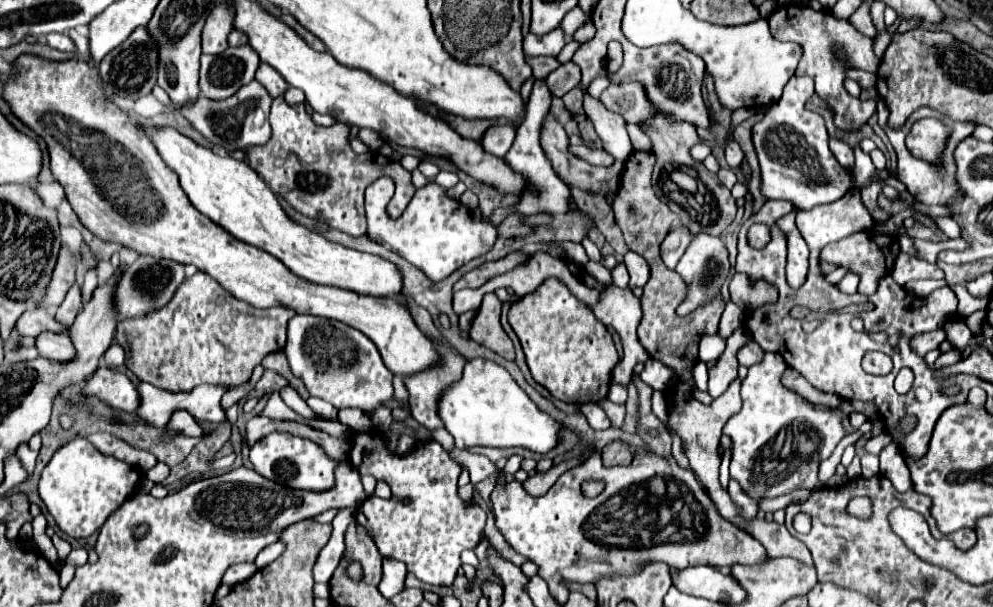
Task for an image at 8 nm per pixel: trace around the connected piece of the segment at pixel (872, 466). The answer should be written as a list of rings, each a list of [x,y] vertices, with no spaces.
[[[857,446],[855,448],[855,454],[861,460],[861,468],[863,468],[863,476],[865,478],[871,478],[871,476],[875,476],[879,472],[879,456],[869,454],[863,446]]]

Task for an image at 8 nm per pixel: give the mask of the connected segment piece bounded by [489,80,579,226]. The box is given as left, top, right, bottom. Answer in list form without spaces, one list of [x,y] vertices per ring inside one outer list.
[[[535,80],[533,92],[531,92],[531,98],[529,98],[529,104],[527,104],[525,120],[519,124],[515,142],[513,142],[513,146],[509,148],[509,152],[503,156],[503,160],[507,160],[507,164],[511,164],[511,168],[523,172],[523,176],[527,176],[527,180],[531,180],[531,182],[535,184],[535,188],[539,188],[539,196],[519,198],[517,204],[511,204],[511,206],[507,206],[507,208],[495,208],[493,214],[489,216],[489,222],[491,222],[493,226],[499,226],[507,216],[513,216],[513,214],[535,214],[535,212],[568,214],[579,212],[579,208],[577,208],[575,202],[573,202],[573,204],[567,204],[567,200],[573,200],[571,190],[569,190],[569,188],[561,182],[561,178],[555,174],[555,170],[551,168],[551,162],[547,160],[547,156],[543,156],[543,148],[541,148],[541,144],[539,144],[541,124],[543,124],[543,118],[545,118],[549,106],[551,106],[551,94],[549,94],[547,84],[545,84],[543,80]]]

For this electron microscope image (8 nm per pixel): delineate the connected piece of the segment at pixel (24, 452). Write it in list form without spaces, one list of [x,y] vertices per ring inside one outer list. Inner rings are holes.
[[[19,446],[19,458],[25,466],[25,470],[31,474],[33,468],[35,468],[35,458],[37,458],[37,452],[31,452],[29,446]]]

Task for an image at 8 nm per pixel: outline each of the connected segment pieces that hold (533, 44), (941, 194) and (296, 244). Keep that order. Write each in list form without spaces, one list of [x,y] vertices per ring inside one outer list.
[[[555,28],[547,36],[527,34],[523,38],[523,50],[529,56],[557,56],[563,46],[565,46],[565,38],[561,28]]]
[[[883,100],[877,102],[877,114],[879,114],[879,126],[885,130],[885,134],[889,136],[889,140],[891,140],[895,152],[897,152],[897,168],[895,168],[893,172],[887,170],[887,168],[875,170],[875,178],[877,178],[877,180],[887,180],[887,178],[891,178],[891,176],[897,178],[899,182],[905,184],[907,192],[909,192],[915,200],[919,200],[919,202],[923,202],[923,204],[941,204],[941,206],[945,206],[945,204],[951,204],[951,200],[955,200],[955,196],[963,196],[963,192],[959,192],[959,184],[955,184],[955,156],[953,156],[953,152],[955,152],[955,144],[959,144],[959,140],[963,140],[963,138],[967,138],[967,136],[973,134],[973,130],[977,128],[975,122],[955,122],[955,132],[953,132],[953,136],[949,138],[947,148],[945,148],[945,154],[943,154],[943,166],[941,166],[941,168],[935,168],[935,166],[931,166],[931,164],[927,164],[927,162],[923,162],[923,160],[917,160],[917,158],[907,150],[905,138],[907,138],[911,126],[915,124],[915,120],[921,120],[921,118],[927,118],[927,116],[935,116],[935,118],[947,120],[947,116],[945,116],[943,112],[939,112],[939,110],[935,110],[935,108],[927,108],[927,106],[917,108],[917,110],[907,118],[907,122],[905,122],[901,128],[891,128],[891,126],[887,124],[887,116],[889,116],[889,114],[887,114],[887,104],[883,104]]]
[[[153,128],[145,132],[151,136],[167,166],[179,174],[181,186],[193,206],[237,240],[273,254],[293,274],[315,284],[347,288],[369,296],[397,296],[401,292],[401,276],[395,264],[381,256],[331,242],[323,234],[311,232],[291,220],[279,204],[277,194],[273,194],[269,184],[247,162],[231,156],[217,156],[209,148],[179,134],[175,128]]]

